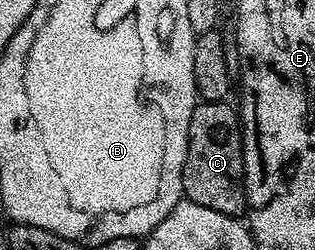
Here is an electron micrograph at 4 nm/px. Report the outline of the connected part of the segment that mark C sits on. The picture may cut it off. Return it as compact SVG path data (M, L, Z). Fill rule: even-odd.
M209 100L196 103L193 118L189 118L189 142L183 167L183 194L197 206L209 206L217 214L229 214L239 218L247 211L247 195L243 189L243 126L238 111L230 103Z

